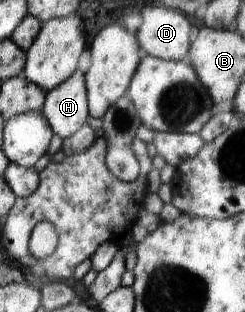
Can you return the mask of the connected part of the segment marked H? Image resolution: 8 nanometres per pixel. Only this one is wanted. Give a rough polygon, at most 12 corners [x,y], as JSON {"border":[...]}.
{"border":[[87,73],[49,92],[42,112],[60,137],[91,116]]}

